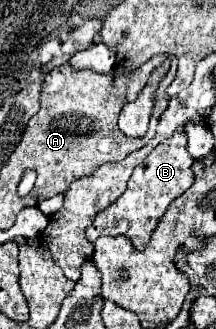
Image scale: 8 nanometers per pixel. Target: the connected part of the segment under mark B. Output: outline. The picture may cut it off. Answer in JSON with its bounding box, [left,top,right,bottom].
[85,128,195,250]

